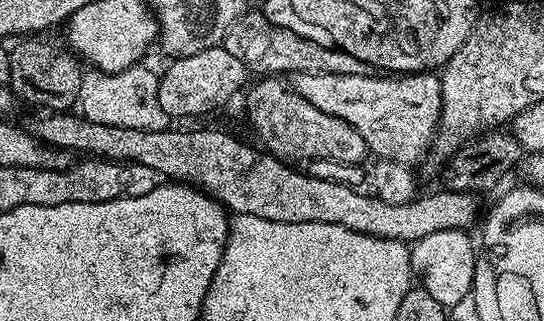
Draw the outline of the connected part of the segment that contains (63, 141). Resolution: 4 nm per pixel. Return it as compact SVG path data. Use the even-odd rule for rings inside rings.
M46 111L38 116L42 117L25 122L24 128L46 145L96 159L152 167L152 171L161 173L163 178L201 189L234 215L256 215L256 219L272 219L276 223L336 223L364 235L403 243L424 239L432 232L466 231L474 220L479 220L479 198L473 193L442 187L439 193L430 193L427 197L418 195L408 203L384 203L384 199L371 197L361 188L314 178L302 171L297 173L293 164L257 144L245 145L240 138L222 129L167 127L146 133L132 127L92 123L74 111Z

